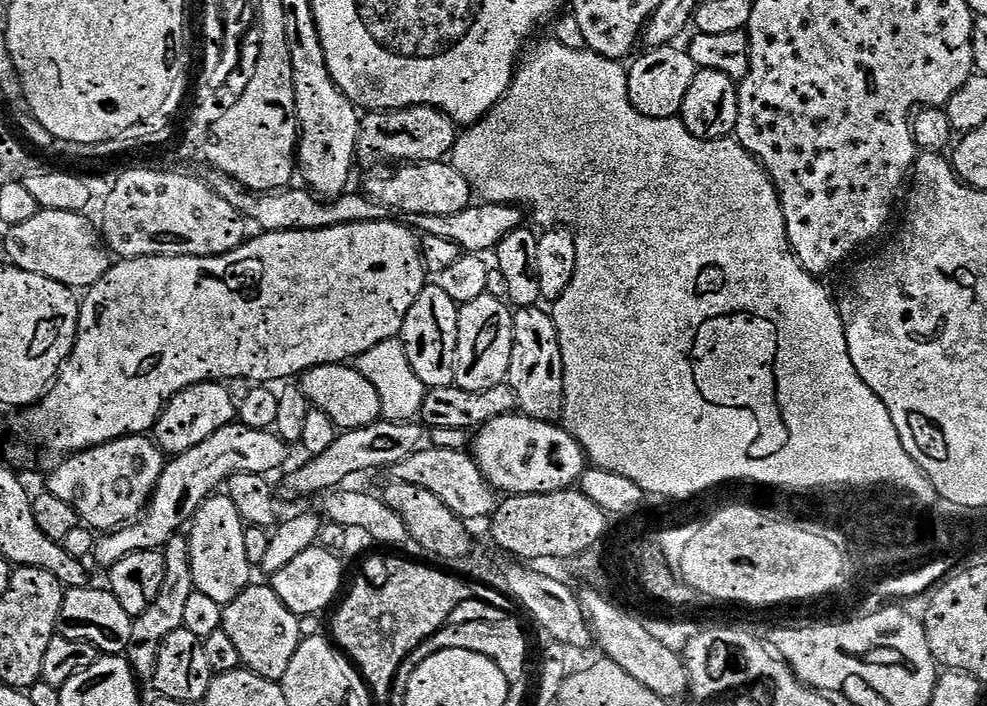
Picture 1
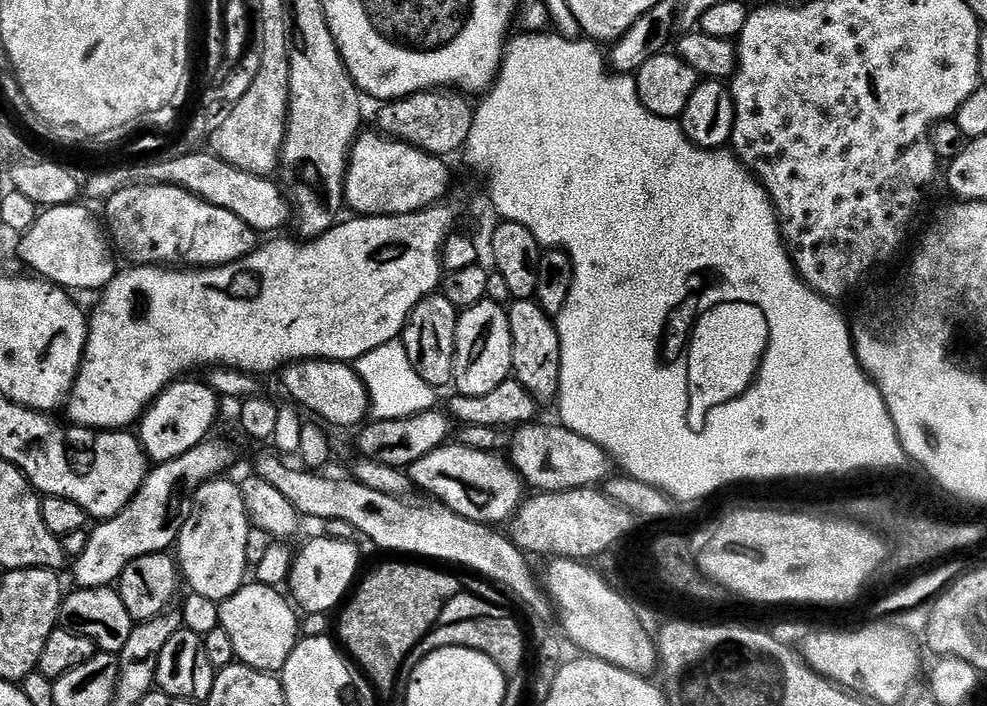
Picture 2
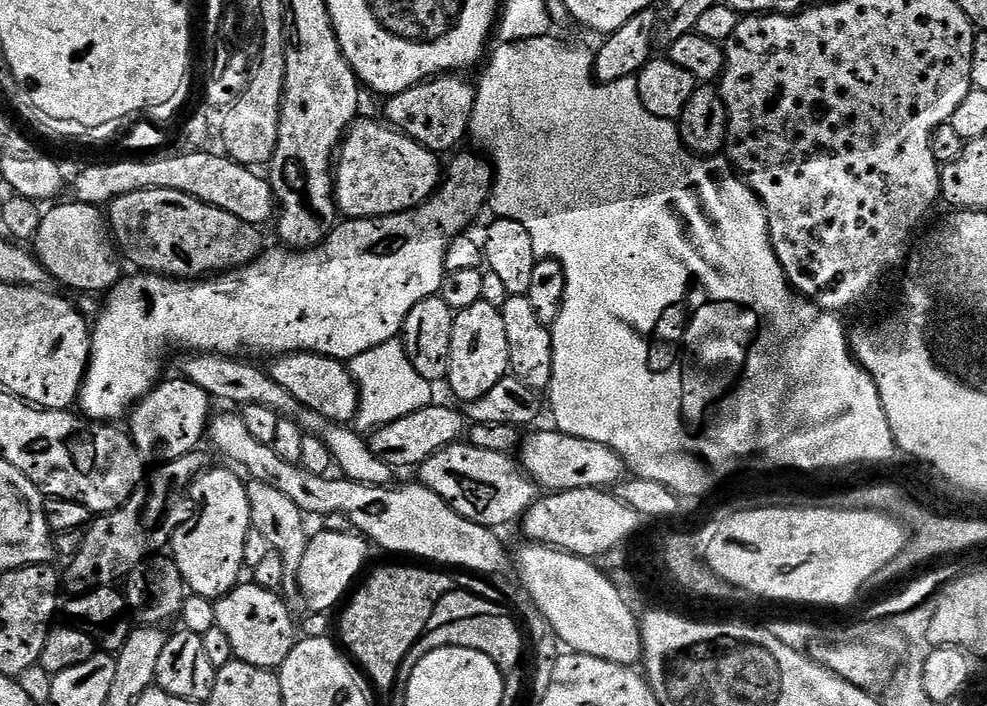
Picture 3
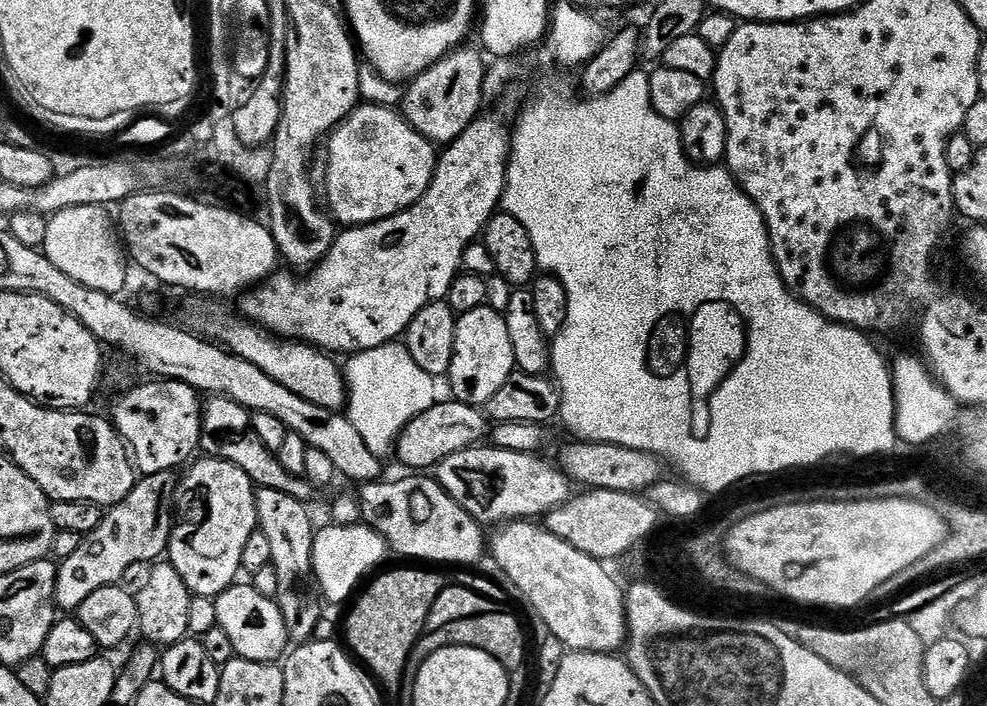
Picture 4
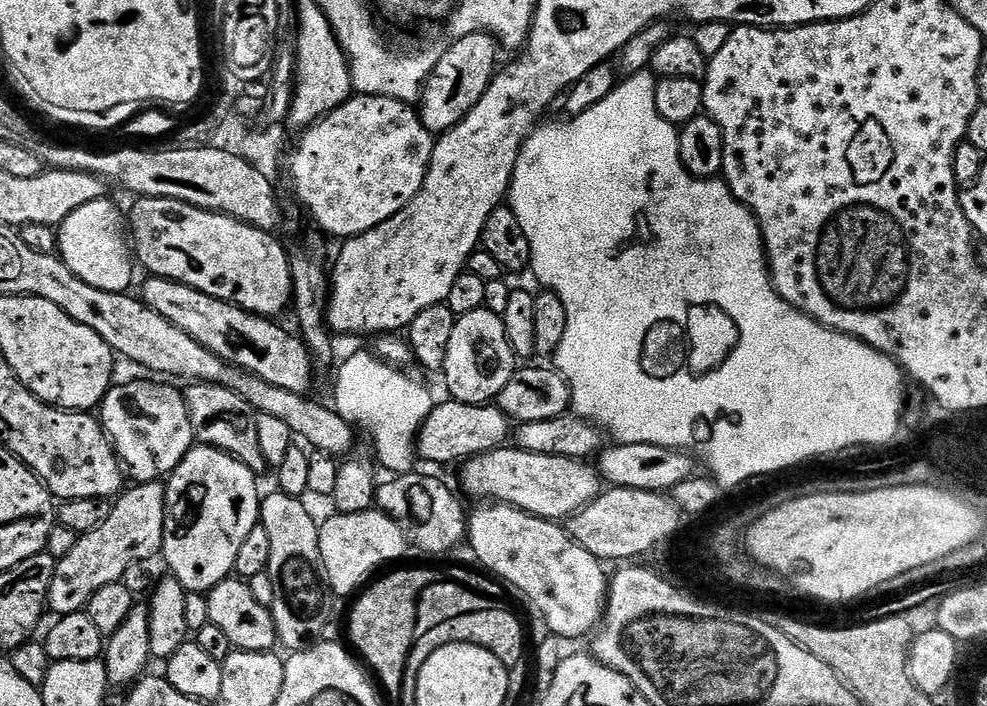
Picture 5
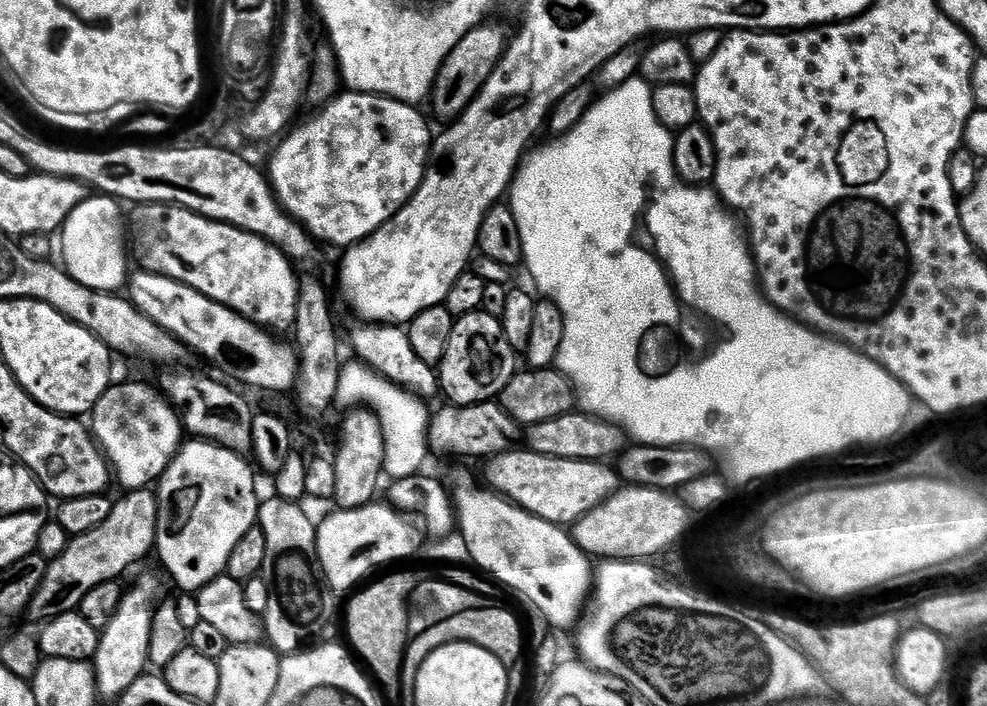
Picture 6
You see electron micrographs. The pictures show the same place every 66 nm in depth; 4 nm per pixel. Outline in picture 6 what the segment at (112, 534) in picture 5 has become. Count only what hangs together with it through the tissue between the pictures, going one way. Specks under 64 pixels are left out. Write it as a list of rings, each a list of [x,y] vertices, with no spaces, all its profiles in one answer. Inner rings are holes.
[[[140,488],[137,492],[128,492],[121,500],[115,501],[110,518],[98,526],[98,530],[71,537],[64,553],[49,563],[46,578],[26,609],[27,615],[32,615],[39,622],[47,622],[67,612],[77,611],[82,598],[86,598],[94,586],[120,580],[127,568],[134,567],[147,552],[155,549],[159,505],[155,491]]]

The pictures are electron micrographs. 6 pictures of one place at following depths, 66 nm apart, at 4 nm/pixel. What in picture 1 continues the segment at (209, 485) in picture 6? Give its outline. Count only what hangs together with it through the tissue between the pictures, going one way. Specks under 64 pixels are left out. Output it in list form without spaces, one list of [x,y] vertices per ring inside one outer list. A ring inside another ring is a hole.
[[[227,494],[209,496],[190,521],[192,532],[187,533],[187,538],[195,591],[214,598],[214,602],[221,606],[232,604],[234,598],[238,598],[238,594],[242,594],[253,579],[254,568],[246,558],[245,527],[244,520],[238,514],[238,506],[230,502]]]

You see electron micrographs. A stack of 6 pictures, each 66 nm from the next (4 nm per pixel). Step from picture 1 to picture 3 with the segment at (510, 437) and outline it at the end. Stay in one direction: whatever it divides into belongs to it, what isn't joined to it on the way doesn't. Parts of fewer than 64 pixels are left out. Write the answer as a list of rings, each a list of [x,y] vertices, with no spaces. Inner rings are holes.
[[[559,430],[536,432],[533,436],[525,435],[518,449],[518,460],[533,481],[545,484],[553,493],[568,490],[586,490],[587,488],[611,489],[626,476],[624,460],[613,448],[602,446],[602,442],[590,442],[586,438],[574,438]]]

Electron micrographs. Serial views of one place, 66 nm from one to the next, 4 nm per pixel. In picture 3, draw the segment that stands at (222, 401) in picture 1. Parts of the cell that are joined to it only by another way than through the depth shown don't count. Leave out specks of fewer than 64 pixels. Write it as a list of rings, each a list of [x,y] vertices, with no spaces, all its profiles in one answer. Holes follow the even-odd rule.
[[[183,378],[166,380],[157,383],[130,412],[131,438],[148,462],[167,462],[197,451],[205,439],[210,413],[213,411],[211,408],[214,407],[212,397],[206,394],[206,390],[202,390],[202,386],[194,386],[194,382]]]

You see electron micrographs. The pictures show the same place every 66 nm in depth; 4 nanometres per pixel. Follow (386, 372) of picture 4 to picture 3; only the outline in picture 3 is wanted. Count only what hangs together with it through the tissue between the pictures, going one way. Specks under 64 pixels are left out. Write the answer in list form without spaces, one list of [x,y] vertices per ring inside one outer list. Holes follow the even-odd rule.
[[[399,339],[382,342],[366,354],[358,354],[350,361],[350,371],[360,389],[360,411],[356,414],[355,427],[360,430],[379,430],[411,412],[417,412],[433,403],[433,385],[410,362]]]

